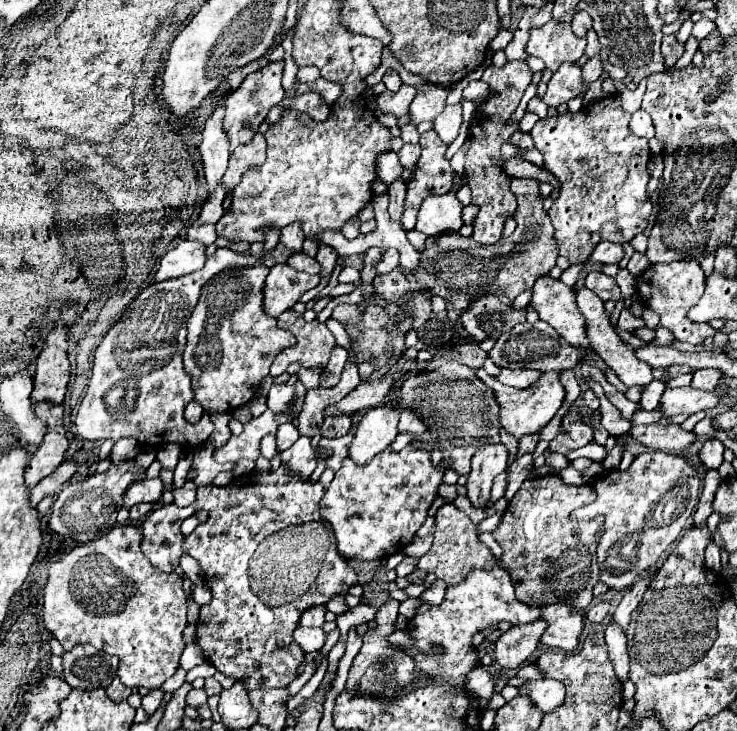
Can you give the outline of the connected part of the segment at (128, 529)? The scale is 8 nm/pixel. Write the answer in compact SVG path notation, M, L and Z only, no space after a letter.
M121 524L121 526L115 526L111 532L107 532L105 536L101 536L99 540L89 542L89 544L81 544L81 546L69 550L69 552L63 552L59 558L51 560L49 562L49 578L47 578L45 594L43 594L43 622L45 622L47 630L61 642L61 646L65 650L71 650L75 644L91 644L97 650L103 650L107 654L115 654L121 660L117 674L123 680L123 684L129 686L129 688L143 686L143 688L151 690L151 688L159 688L169 676L173 676L173 672L179 666L179 656L181 656L181 652L185 648L181 634L183 634L183 628L187 626L187 614L185 614L187 612L187 600L185 600L181 576L175 574L175 572L167 574L167 572L159 572L157 568L153 568L151 562L141 552L141 540L143 540L143 534L141 534L141 530L137 526L133 526L133 524Z

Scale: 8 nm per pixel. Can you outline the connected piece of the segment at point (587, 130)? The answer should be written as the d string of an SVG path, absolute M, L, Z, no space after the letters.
M617 94L601 98L601 102L581 108L575 114L567 112L563 116L539 120L529 134L535 142L535 148L545 158L543 166L561 182L559 196L547 210L551 224L555 228L553 236L561 256L565 256L569 262L585 262L597 242L609 240L615 244L625 244L635 234L645 230L651 214L651 202L645 192L649 182L647 162L651 158L651 152L645 138L633 136L629 132L629 114L623 112Z

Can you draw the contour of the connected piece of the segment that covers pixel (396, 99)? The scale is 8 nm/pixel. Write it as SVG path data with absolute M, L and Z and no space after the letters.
M403 84L399 92L385 90L383 94L379 94L375 98L377 110L379 112L387 112L387 114L395 114L397 118L403 118L403 116L407 116L409 104L415 98L415 94L417 94L417 90L413 86L407 86L407 84Z

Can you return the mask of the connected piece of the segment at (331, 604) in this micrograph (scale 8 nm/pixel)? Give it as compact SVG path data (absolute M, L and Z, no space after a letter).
M339 595L335 596L335 598L332 598L327 604L326 604L327 610L334 613L335 615L343 614L343 612L346 612L350 608L345 603L345 596Z

